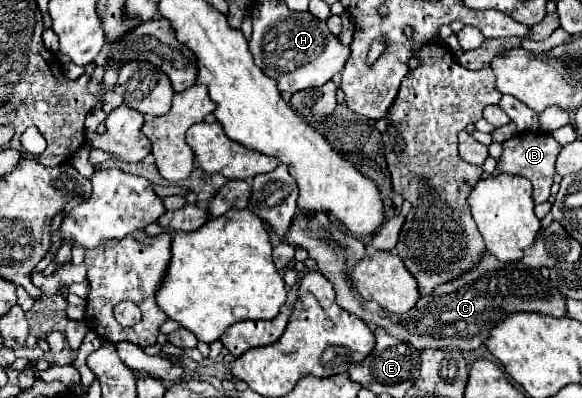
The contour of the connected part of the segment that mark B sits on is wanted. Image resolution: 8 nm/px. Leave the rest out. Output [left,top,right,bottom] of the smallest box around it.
[499,133,561,203]

